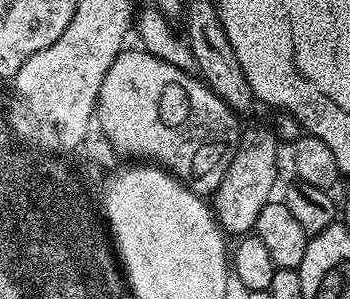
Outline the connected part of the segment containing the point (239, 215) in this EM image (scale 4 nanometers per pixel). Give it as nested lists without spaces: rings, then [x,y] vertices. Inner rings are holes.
[[[245,126],[241,131],[234,158],[222,182],[211,195],[213,215],[222,230],[229,236],[245,236],[256,227],[259,214],[274,197],[273,185],[277,182],[277,146],[279,139],[272,129],[265,126]]]

